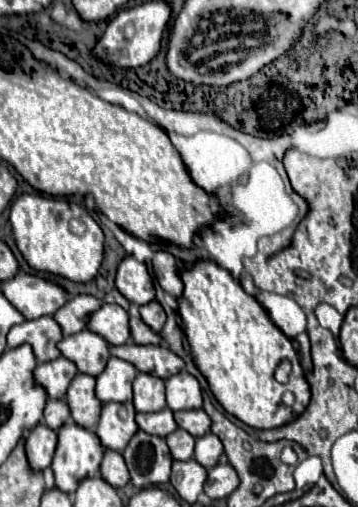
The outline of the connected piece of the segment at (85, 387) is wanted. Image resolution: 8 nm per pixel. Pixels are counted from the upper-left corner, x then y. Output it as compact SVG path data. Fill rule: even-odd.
M77 373L67 389L65 401L69 405L73 421L83 429L95 431L101 415L101 401L95 397L95 377Z

